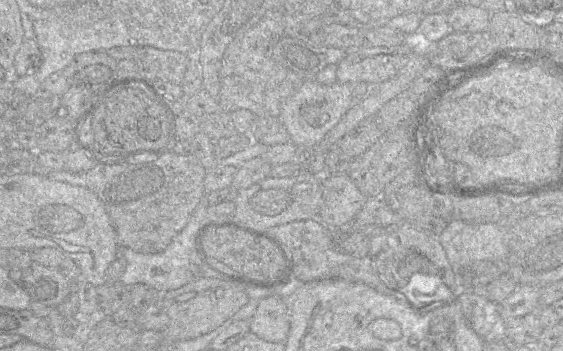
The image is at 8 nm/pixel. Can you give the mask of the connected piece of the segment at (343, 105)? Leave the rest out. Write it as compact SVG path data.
M315 79L305 80L283 104L278 117L289 134L290 142L298 147L315 147L352 106L351 85L339 82L323 85Z

